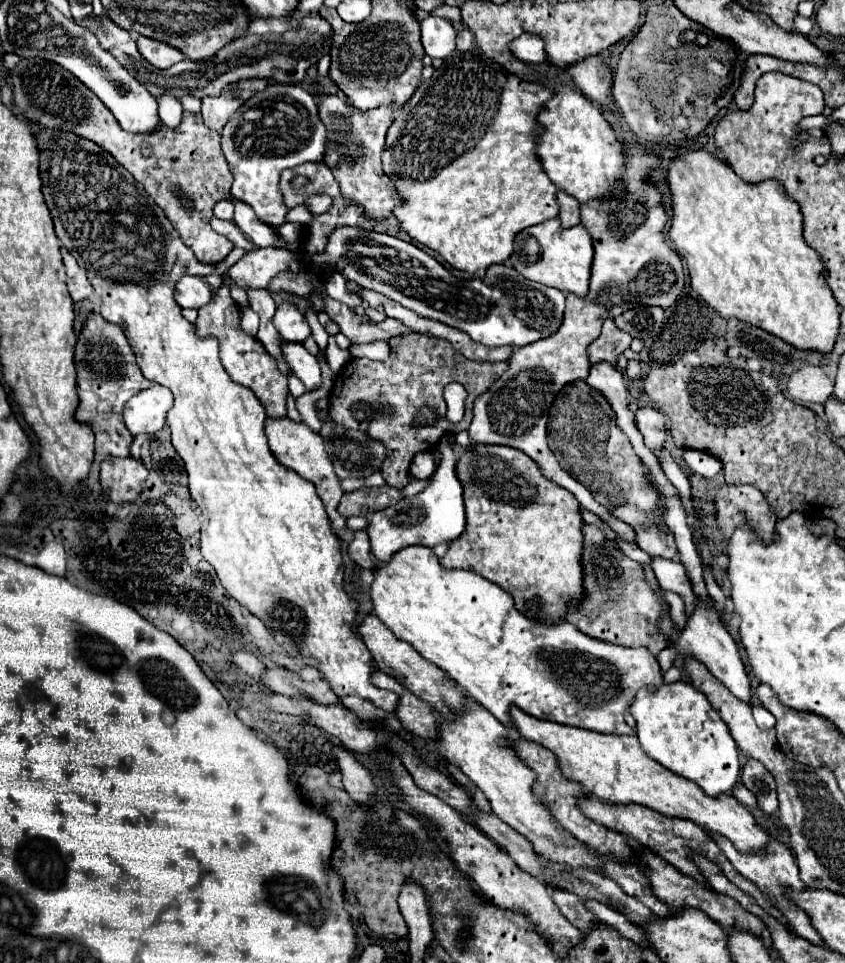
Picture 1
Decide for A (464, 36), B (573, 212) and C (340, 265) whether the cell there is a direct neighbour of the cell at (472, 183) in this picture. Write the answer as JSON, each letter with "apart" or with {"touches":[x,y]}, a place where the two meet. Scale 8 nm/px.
{"A":{"touches":[464,51]},"B":{"touches":[557,203]},"C":{"touches":[489,267]}}

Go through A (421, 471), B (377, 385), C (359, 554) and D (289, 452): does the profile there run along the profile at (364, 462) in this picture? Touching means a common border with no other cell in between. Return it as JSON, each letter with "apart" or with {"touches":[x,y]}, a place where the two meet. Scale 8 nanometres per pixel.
{"A":"apart","B":{"touches":[384,445]},"C":"apart","D":{"touches":[329,457]}}

